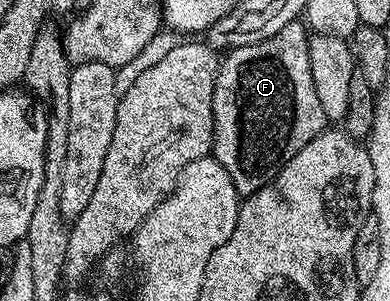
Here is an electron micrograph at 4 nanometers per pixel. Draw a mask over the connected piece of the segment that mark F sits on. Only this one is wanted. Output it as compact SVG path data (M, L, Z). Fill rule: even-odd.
M300 19L283 26L279 34L271 34L263 42L234 48L220 61L213 91L213 151L212 155L227 170L238 197L244 198L267 186L315 138L326 131L327 121L323 106L315 94L315 78L311 78L309 37L306 25Z

